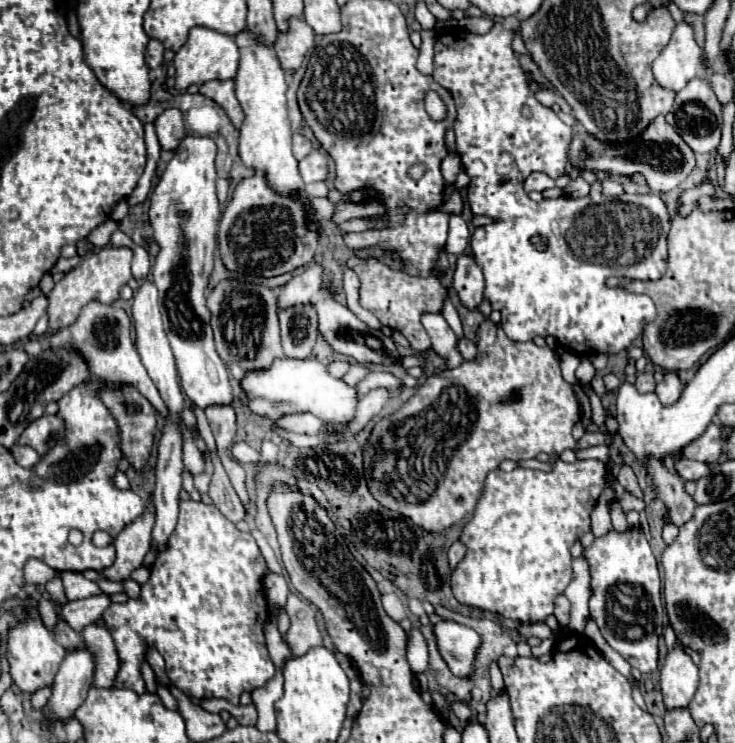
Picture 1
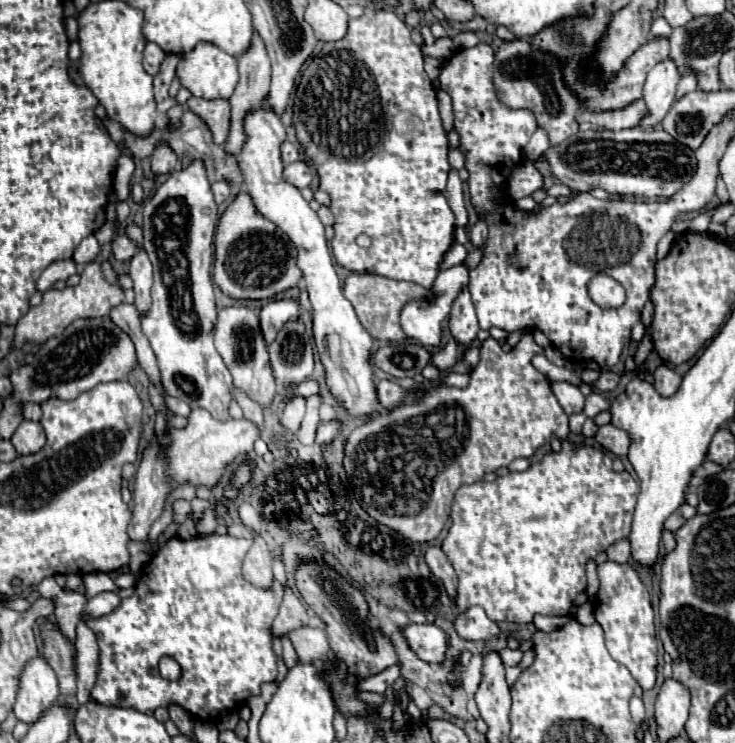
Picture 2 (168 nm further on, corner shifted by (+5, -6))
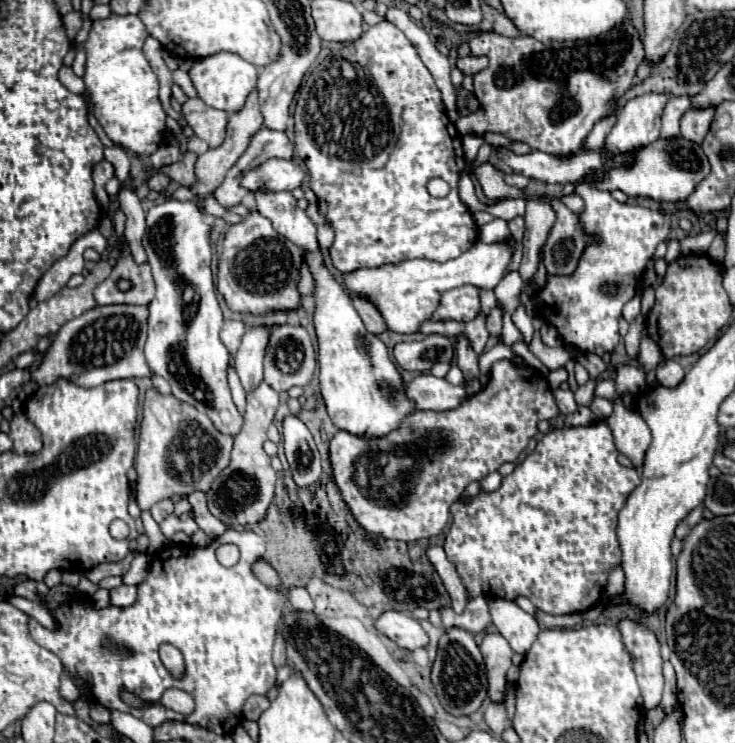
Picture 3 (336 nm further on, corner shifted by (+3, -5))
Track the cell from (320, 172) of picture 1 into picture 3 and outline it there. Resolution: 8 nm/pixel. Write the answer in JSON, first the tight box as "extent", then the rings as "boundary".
{"extent":[242,158,304,192],"boundary":[[[272,158],[262,166],[248,170],[242,178],[242,186],[248,188],[250,192],[254,192],[256,188],[264,188],[266,192],[294,190],[302,184],[302,180],[304,180],[304,170],[296,162]]]}

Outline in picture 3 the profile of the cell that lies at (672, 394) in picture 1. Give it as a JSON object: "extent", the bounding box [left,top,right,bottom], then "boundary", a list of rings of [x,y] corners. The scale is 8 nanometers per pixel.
{"extent":[656,360,684,388],"boundary":[[[662,360],[656,368],[656,382],[666,388],[674,388],[676,384],[680,384],[682,378],[684,378],[684,368],[674,360]]]}

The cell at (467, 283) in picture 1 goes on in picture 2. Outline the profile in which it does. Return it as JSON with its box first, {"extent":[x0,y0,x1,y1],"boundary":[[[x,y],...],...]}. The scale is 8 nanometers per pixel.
{"extent":[448,287,480,347],"boundary":[[[466,287],[454,299],[448,327],[450,327],[450,333],[456,339],[456,343],[458,345],[464,345],[464,347],[470,345],[476,339],[478,331],[480,331],[478,317],[476,317],[476,309],[474,309],[472,297],[470,297],[470,293],[468,293]]]}

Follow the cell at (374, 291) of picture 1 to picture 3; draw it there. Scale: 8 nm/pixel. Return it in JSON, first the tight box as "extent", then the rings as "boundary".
{"extent":[352,296,388,334],"boundary":[[[352,296],[352,304],[358,310],[358,314],[360,314],[360,318],[362,318],[362,322],[364,322],[364,326],[366,326],[368,332],[382,334],[382,332],[388,330],[386,322],[384,322],[384,318],[380,314],[380,310],[370,300],[366,300],[362,296]]]}

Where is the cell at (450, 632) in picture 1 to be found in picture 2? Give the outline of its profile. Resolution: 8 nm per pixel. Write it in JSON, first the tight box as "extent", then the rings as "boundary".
{"extent":[402,623,446,663],"boundary":[[[408,623],[402,627],[402,635],[410,649],[426,663],[442,663],[446,653],[446,633],[432,623]]]}

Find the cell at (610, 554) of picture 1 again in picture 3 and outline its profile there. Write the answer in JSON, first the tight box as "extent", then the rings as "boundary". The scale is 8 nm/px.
{"extent":[618,618,664,708],"boundary":[[[622,618],[618,622],[618,630],[622,634],[622,644],[626,652],[632,656],[634,672],[638,676],[638,684],[644,698],[644,706],[656,708],[660,704],[662,686],[664,686],[660,642],[650,628],[630,618]]]}

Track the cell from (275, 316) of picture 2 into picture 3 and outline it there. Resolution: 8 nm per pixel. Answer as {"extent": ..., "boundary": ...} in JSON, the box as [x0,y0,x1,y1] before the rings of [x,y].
{"extent":[234,324,272,392],"boundary":[[[264,324],[264,326],[248,328],[246,334],[242,336],[242,344],[234,356],[234,362],[246,392],[250,392],[252,388],[256,388],[256,384],[262,382],[262,364],[264,364],[270,332],[272,332],[272,326]]]}

